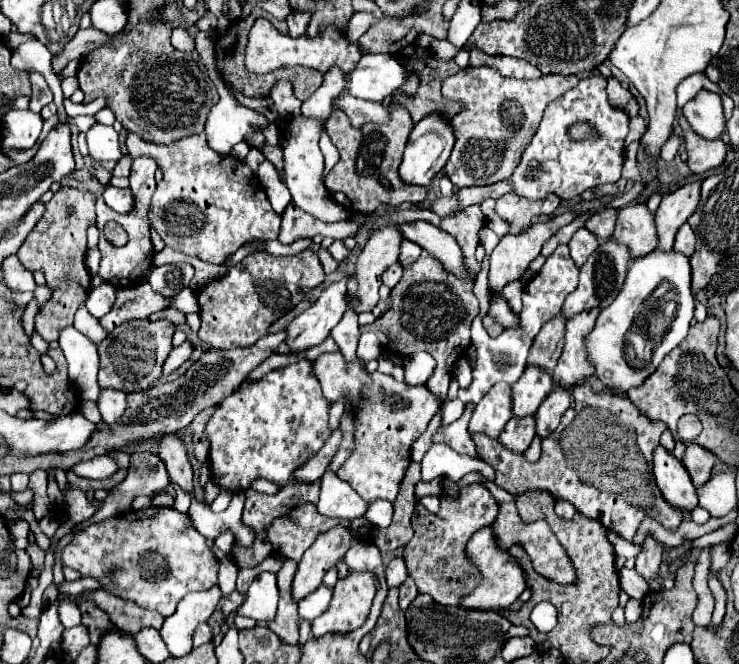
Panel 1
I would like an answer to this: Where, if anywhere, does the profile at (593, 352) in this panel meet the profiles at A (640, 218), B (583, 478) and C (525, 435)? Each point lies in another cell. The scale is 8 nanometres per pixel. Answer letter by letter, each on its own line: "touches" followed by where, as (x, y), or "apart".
A: touches (642, 256)
B: touches (610, 391)
C: apart

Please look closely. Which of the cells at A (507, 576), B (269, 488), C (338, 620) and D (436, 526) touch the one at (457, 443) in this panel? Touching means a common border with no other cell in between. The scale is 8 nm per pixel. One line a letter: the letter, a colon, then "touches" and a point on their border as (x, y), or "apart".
A: apart
B: apart
C: apart
D: apart

